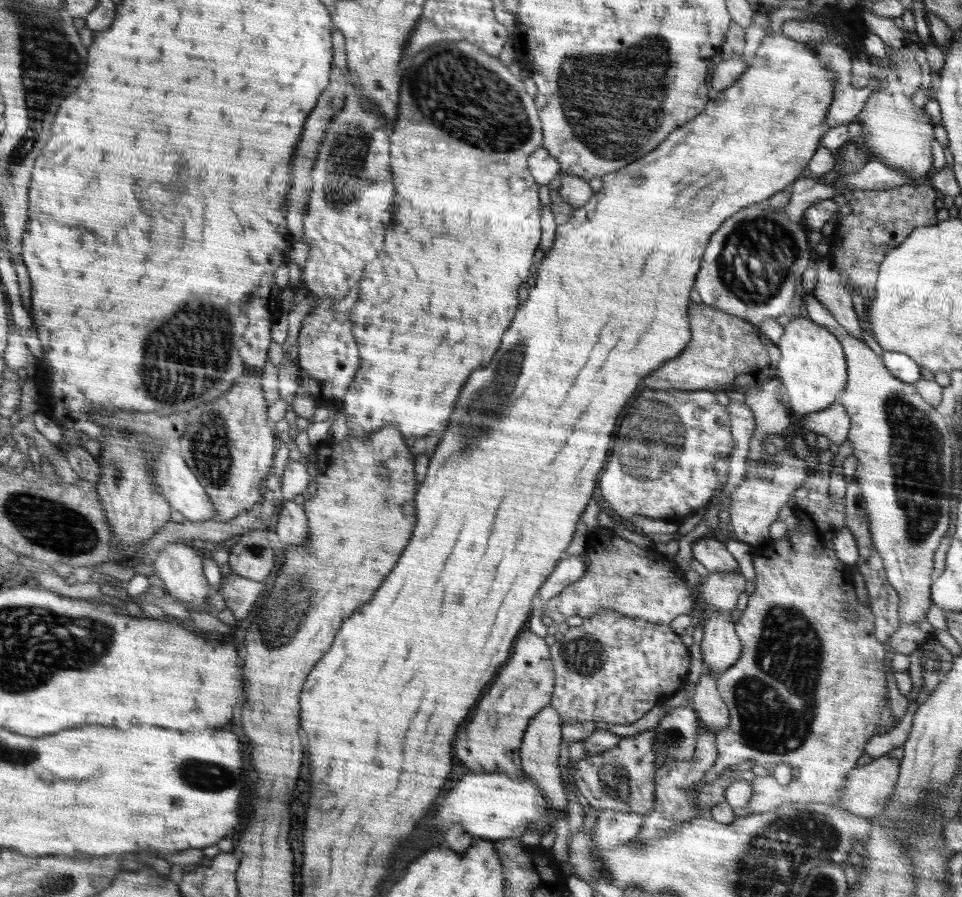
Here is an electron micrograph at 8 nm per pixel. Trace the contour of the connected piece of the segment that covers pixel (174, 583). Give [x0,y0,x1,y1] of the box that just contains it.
[150,541,209,612]

